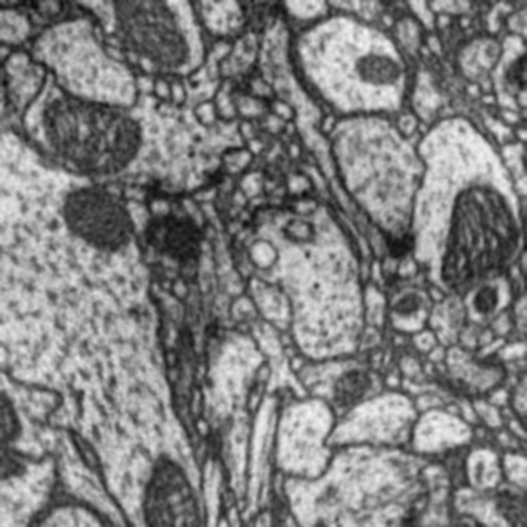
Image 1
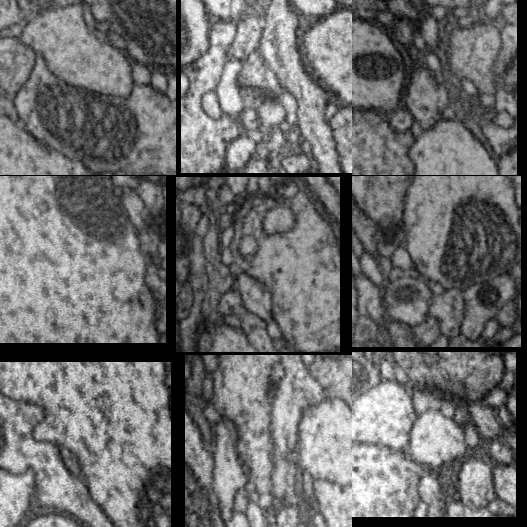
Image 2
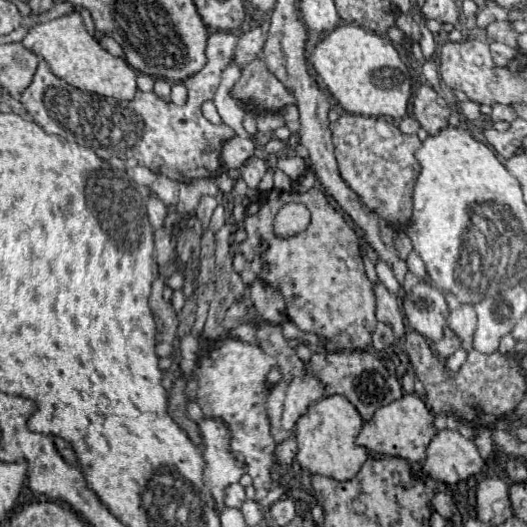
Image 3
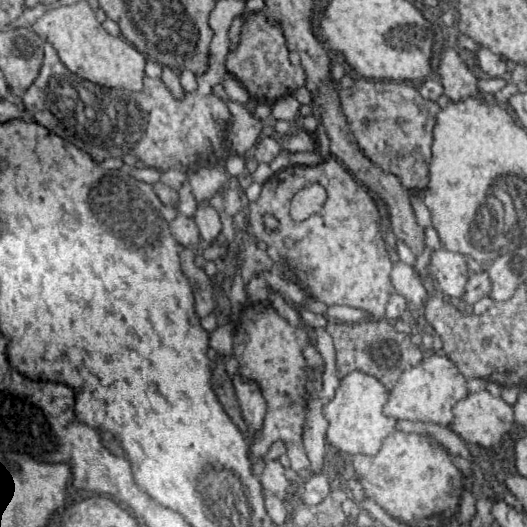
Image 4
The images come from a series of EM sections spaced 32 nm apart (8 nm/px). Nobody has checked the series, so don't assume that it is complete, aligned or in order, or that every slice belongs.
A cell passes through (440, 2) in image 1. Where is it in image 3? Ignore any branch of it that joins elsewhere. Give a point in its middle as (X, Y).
(442, 7)

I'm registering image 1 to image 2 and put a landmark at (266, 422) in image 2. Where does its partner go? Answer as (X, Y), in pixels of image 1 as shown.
(247, 427)

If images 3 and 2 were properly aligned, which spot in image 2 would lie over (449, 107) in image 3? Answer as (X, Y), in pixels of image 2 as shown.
(450, 98)

